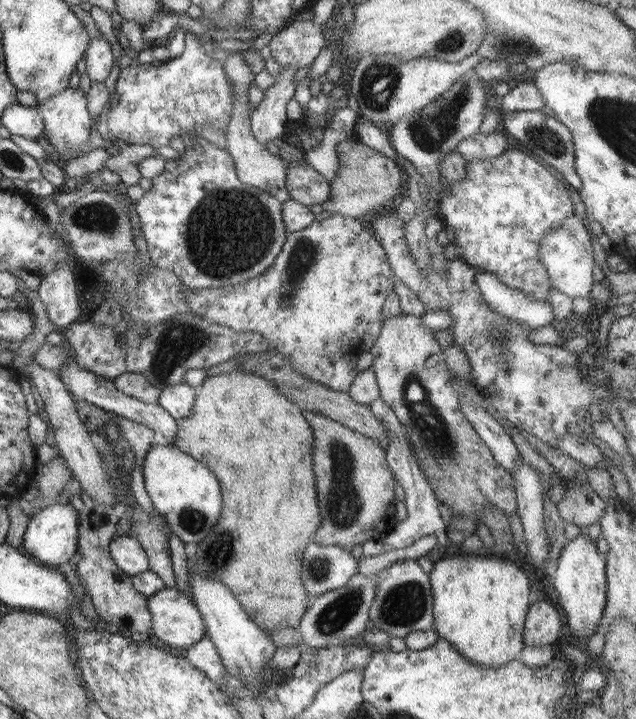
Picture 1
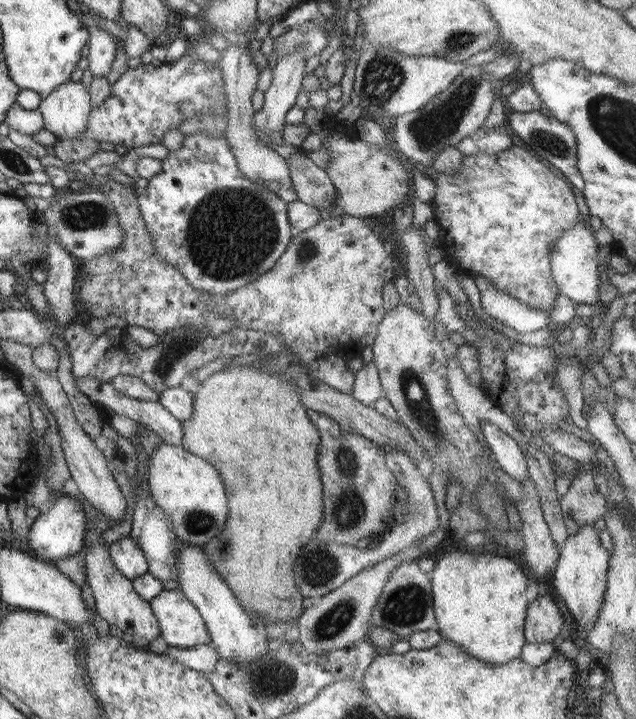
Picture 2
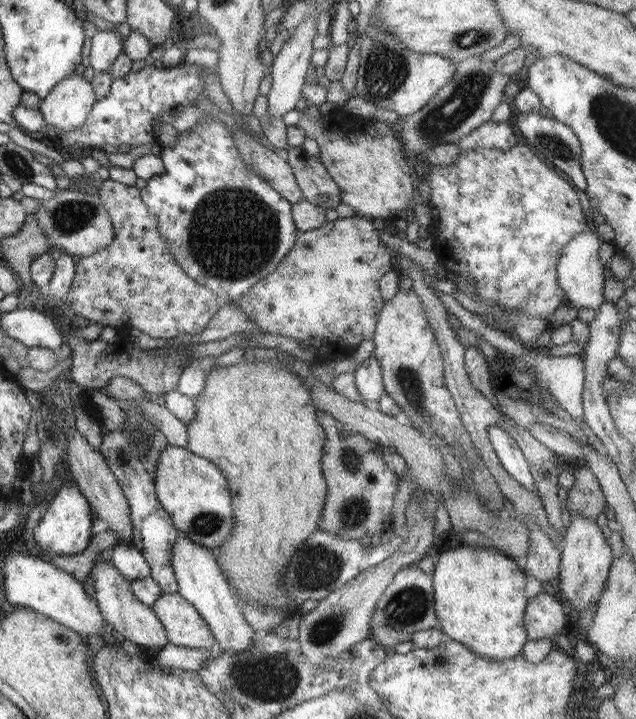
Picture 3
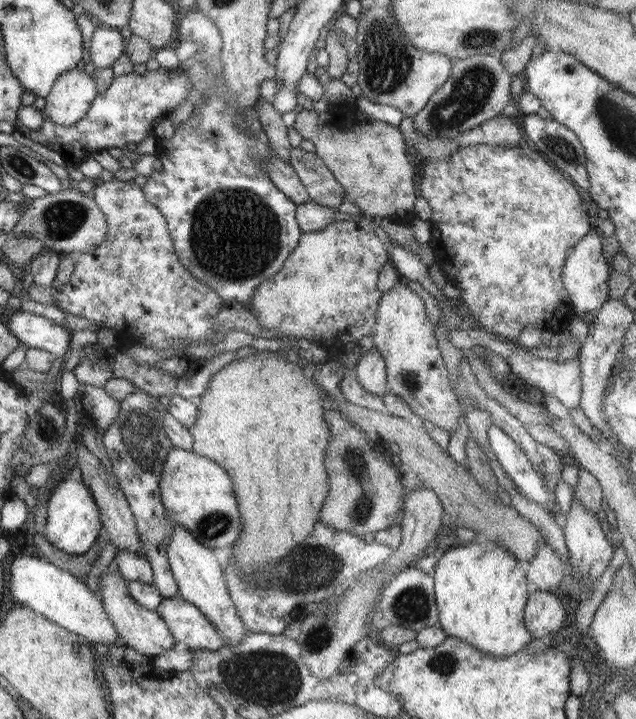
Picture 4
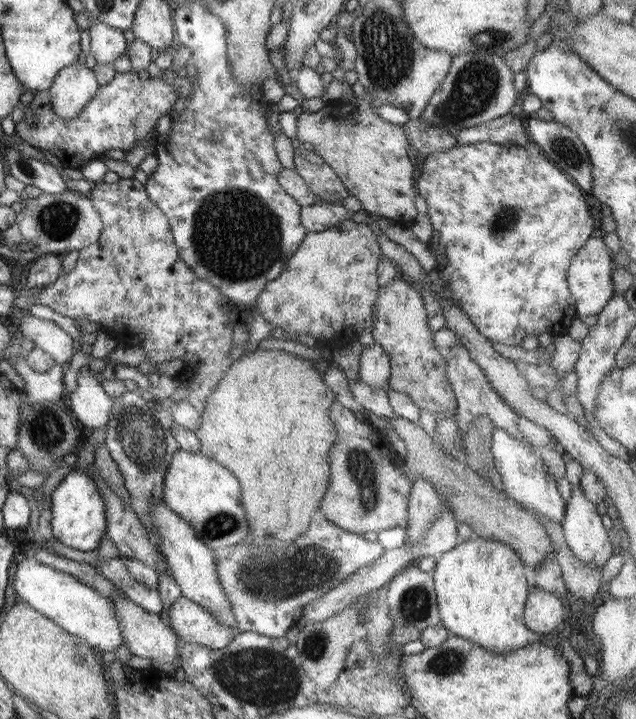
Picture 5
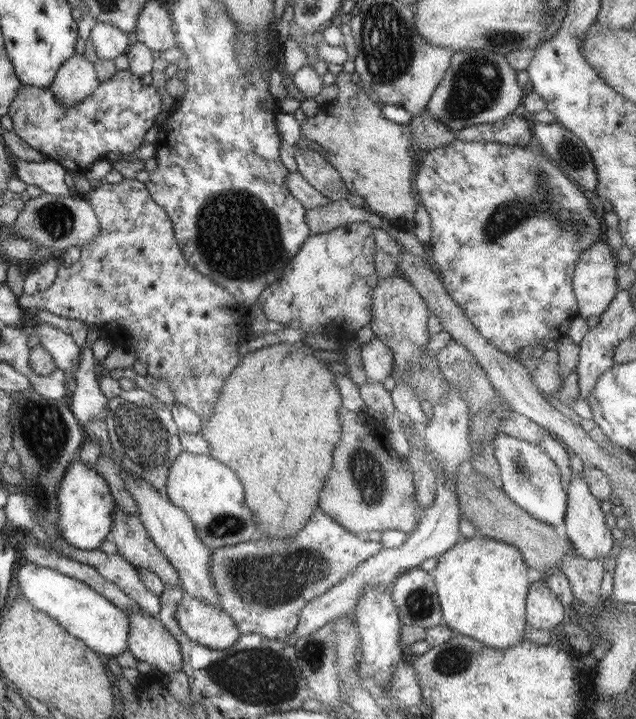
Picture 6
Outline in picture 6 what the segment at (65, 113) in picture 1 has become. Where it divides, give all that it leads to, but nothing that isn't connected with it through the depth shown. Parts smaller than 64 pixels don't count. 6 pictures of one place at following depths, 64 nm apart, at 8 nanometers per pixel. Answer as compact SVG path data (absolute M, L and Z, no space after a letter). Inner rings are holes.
M75 53L58 69L49 88L62 107L76 107L88 99L100 84L94 63L88 61L84 54Z

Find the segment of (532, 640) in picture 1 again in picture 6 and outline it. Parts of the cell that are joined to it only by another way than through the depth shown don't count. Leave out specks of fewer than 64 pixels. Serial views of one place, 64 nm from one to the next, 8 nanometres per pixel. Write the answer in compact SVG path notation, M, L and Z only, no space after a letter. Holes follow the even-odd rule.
M544 580L530 585L526 600L526 623L534 629L546 630L564 622L566 608L546 587Z

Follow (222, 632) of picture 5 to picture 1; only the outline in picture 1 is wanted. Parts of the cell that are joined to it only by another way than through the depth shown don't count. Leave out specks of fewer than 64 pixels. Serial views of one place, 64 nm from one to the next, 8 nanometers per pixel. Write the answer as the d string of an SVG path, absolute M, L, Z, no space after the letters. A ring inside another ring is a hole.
M178 588L156 592L147 598L147 607L152 615L150 635L167 646L187 649L207 634L197 606Z

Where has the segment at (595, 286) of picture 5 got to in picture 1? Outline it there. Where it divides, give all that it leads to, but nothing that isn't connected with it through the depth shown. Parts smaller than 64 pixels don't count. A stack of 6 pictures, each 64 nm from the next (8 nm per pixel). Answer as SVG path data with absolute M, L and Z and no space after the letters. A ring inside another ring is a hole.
M568 216L564 218L564 224L550 230L548 234L541 238L539 244L539 258L546 267L546 272L552 281L552 286L560 292L567 294L570 298L578 298L578 296L590 297L594 278L592 270L594 270L594 252L592 251L592 240L594 235L588 232L588 228L584 226L584 222L576 216Z

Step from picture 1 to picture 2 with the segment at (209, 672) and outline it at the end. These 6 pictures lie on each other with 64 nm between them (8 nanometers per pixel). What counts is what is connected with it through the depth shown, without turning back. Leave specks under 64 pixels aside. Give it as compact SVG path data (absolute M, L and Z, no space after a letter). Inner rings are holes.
M211 643L198 644L190 648L172 646L163 654L184 663L188 668L203 673L213 672L220 659Z

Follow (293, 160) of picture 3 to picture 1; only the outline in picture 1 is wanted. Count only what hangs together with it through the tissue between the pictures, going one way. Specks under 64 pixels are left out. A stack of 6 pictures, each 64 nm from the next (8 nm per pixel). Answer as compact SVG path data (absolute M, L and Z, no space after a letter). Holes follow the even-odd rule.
M304 159L288 165L285 189L290 199L308 207L313 204L322 206L328 200L329 188L330 182Z

